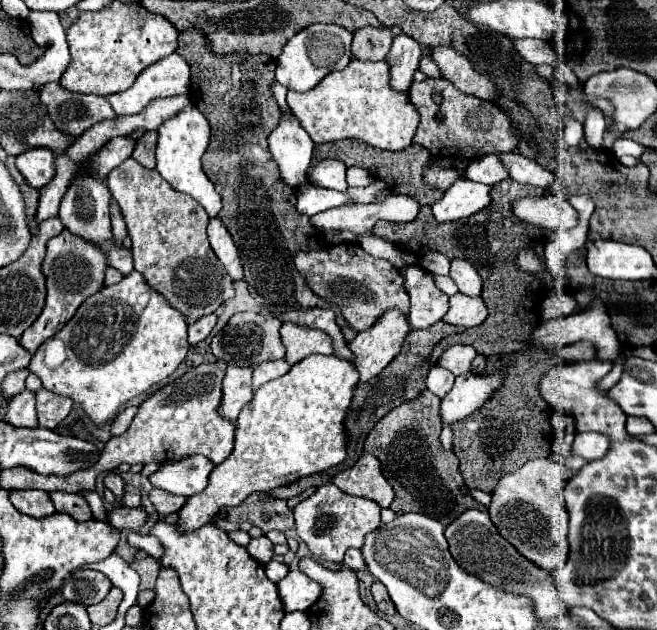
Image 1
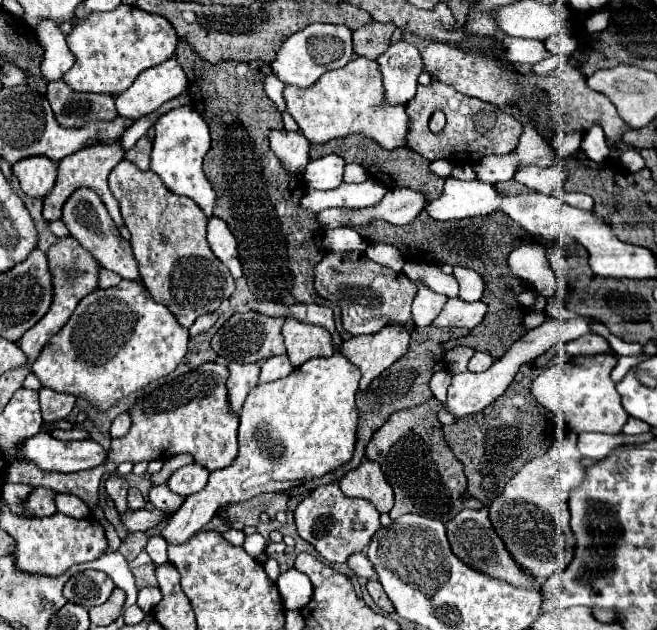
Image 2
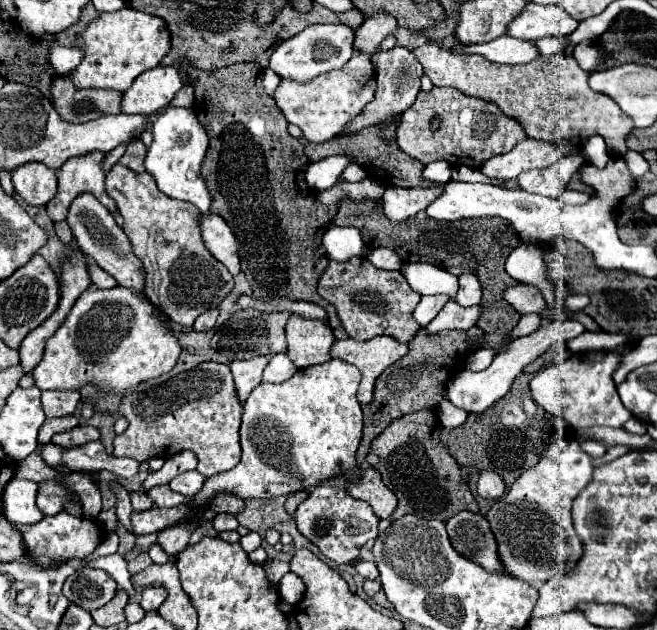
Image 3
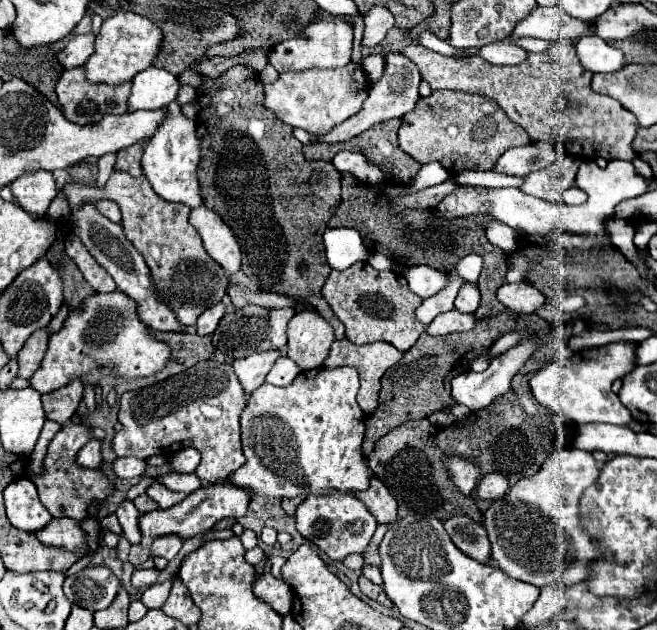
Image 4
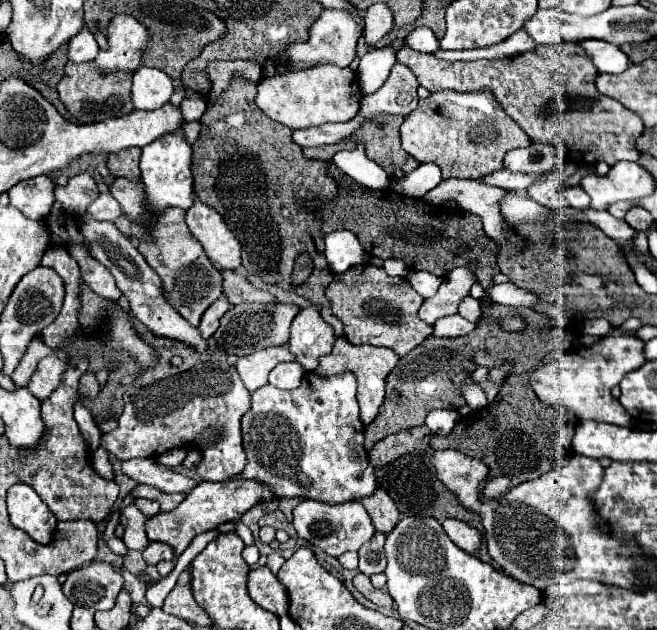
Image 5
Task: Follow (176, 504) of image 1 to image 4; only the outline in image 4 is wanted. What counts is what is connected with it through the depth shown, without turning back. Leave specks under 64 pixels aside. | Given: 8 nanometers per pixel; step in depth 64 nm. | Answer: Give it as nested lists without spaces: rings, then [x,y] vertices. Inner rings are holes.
[[[154,482],[154,484],[146,490],[146,494],[148,494],[160,508],[170,508],[170,506],[174,506],[174,504],[178,504],[178,502],[182,502],[182,500],[186,498],[186,494],[172,492],[172,490],[168,490],[166,486],[160,486],[160,482]]]

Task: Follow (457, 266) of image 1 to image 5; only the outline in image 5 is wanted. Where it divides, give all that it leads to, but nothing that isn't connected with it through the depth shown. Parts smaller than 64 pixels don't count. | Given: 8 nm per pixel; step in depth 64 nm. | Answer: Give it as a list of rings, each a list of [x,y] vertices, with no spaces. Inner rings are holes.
[[[470,294],[464,296],[460,300],[460,310],[458,310],[460,316],[464,316],[466,320],[470,322],[478,322],[482,318],[482,312],[480,312],[480,302],[476,298],[472,298]]]

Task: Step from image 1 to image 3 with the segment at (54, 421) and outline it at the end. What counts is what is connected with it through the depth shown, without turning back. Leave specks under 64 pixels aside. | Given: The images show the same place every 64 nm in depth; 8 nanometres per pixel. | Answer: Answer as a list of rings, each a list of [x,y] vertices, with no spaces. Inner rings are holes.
[[[66,390],[66,392],[42,392],[42,408],[47,418],[70,416],[76,410],[76,404],[80,400],[78,390]]]

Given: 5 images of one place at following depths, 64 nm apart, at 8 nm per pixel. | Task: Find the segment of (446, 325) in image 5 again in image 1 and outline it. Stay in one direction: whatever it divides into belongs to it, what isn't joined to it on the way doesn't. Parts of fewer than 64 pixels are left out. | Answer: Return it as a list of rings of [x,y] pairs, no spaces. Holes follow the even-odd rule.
[[[456,292],[454,296],[450,296],[450,310],[446,312],[444,322],[472,328],[472,326],[482,324],[486,316],[488,312],[482,298],[468,298],[466,294]]]

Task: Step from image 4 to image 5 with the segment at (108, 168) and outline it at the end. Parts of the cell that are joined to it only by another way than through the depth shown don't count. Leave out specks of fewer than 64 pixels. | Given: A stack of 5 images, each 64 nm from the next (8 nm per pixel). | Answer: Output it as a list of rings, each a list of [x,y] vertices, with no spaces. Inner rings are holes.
[[[103,179],[98,182],[100,196],[87,208],[87,212],[96,220],[114,221],[121,214],[118,202],[110,194]]]

